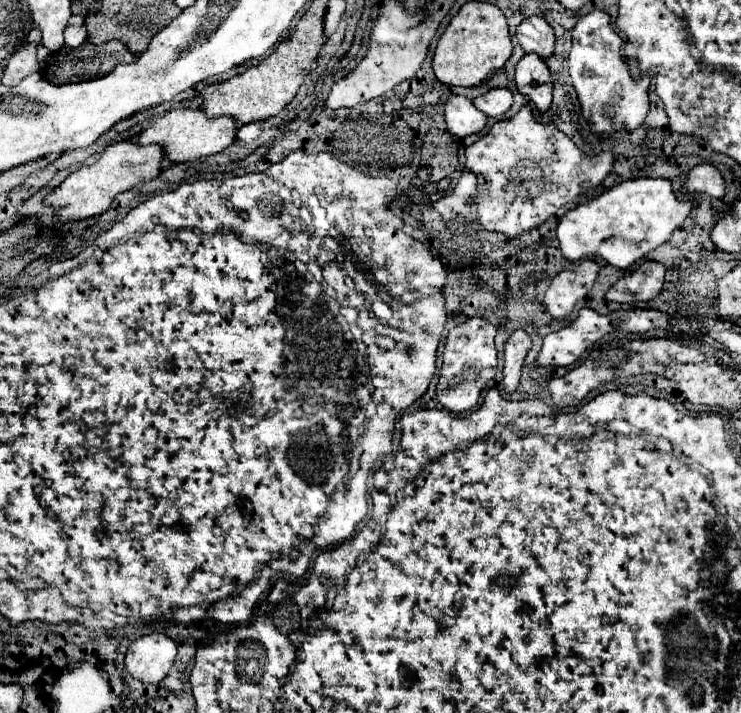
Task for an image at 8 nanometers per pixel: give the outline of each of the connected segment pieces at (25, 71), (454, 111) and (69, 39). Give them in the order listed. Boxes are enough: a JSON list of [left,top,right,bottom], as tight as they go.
[[3,44,39,86],[445,96,487,138],[65,26,87,48]]

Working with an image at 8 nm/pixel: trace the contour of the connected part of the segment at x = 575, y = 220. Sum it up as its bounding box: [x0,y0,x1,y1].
[557,178,691,270]

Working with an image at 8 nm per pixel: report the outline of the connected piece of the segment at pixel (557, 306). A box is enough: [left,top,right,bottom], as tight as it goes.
[545,260,599,320]

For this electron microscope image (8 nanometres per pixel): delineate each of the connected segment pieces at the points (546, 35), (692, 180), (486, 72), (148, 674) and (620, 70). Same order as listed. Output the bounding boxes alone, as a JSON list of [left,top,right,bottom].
[[517,16,555,58],[685,164,725,198],[433,2,513,86],[125,632,177,684],[569,10,650,132]]

